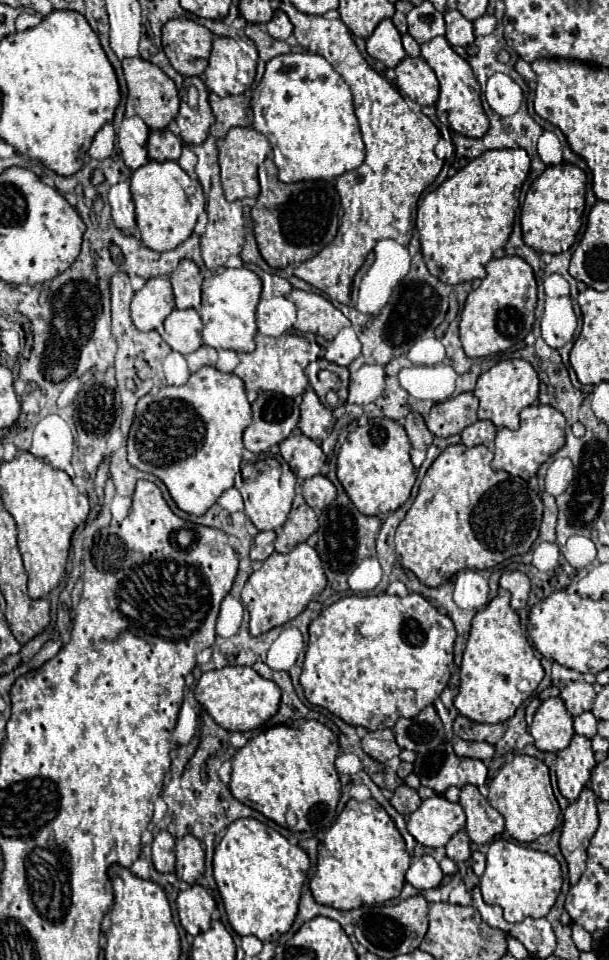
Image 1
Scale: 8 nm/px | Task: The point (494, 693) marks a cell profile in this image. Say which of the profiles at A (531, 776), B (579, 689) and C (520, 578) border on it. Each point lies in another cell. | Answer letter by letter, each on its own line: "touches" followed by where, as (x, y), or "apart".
A: apart
B: apart
C: touches (510, 599)

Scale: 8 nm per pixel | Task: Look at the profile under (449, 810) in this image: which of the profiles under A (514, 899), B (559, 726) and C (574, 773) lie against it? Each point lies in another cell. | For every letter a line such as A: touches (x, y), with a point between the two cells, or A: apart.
A: apart
B: apart
C: apart

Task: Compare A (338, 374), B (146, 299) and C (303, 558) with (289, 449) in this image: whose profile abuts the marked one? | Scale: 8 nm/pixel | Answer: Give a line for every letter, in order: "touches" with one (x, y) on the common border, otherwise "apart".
A: apart
B: apart
C: apart

